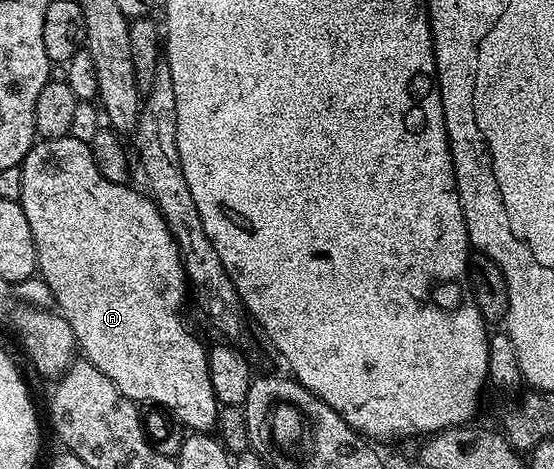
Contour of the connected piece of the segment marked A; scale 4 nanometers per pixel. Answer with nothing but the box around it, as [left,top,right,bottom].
[22,136,220,432]

